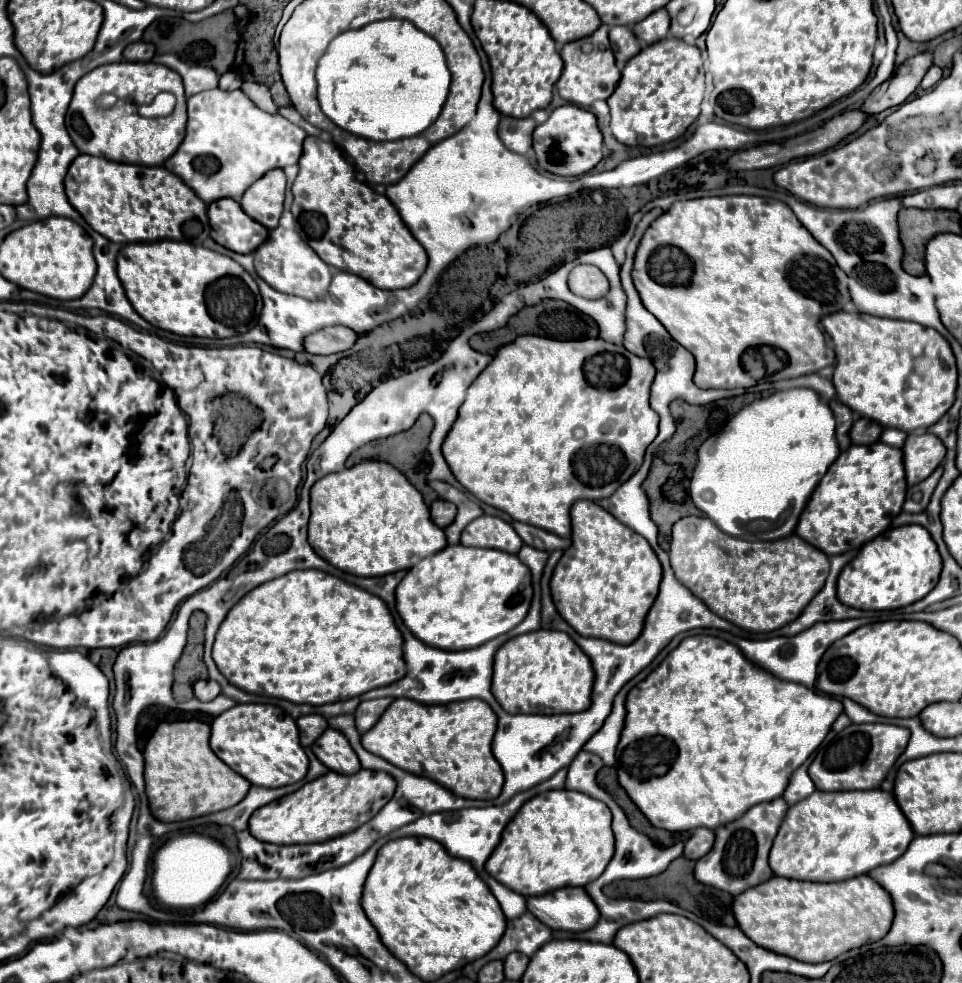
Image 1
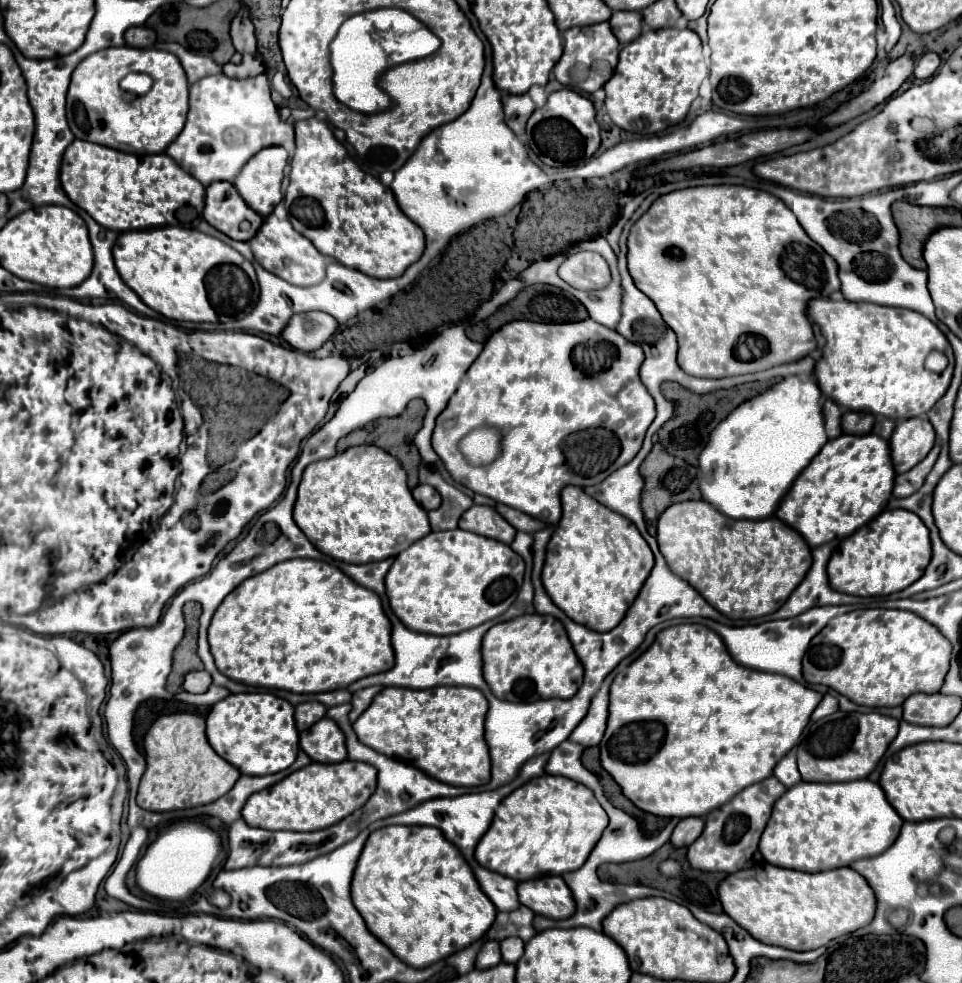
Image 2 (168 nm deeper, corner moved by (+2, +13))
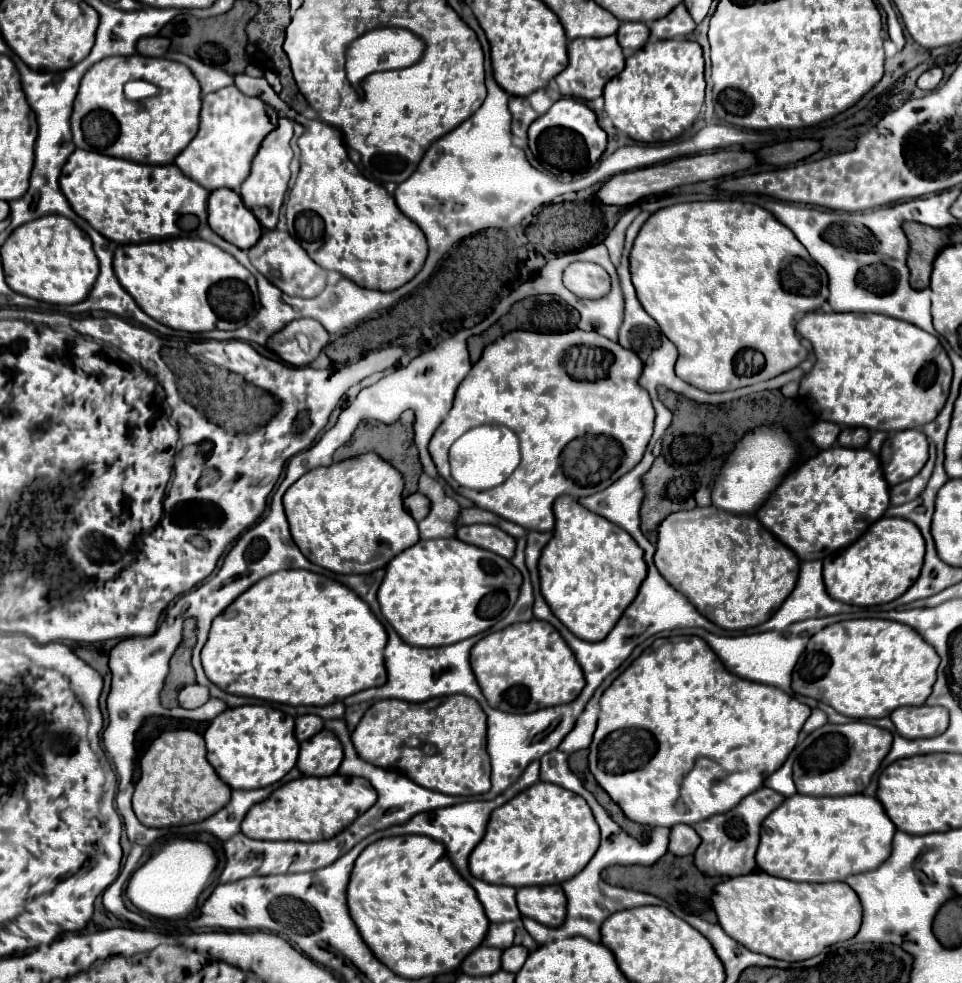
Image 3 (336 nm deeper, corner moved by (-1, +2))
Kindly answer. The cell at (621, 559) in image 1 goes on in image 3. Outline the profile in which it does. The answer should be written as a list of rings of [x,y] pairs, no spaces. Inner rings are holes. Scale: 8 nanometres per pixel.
[[[572,496],[556,498],[554,516],[554,536],[538,562],[540,592],[574,636],[590,642],[606,638],[646,578],[642,550],[626,530],[586,510]]]

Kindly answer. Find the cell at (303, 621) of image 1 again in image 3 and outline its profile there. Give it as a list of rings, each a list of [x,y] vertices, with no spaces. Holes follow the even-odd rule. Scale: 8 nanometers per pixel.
[[[308,570],[270,574],[248,588],[236,602],[212,620],[208,642],[200,652],[204,674],[220,690],[234,696],[260,698],[290,706],[326,706],[360,690],[384,684],[384,626],[344,584]]]

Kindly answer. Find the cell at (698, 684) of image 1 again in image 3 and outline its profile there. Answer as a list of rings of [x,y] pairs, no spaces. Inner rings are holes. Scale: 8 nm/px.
[[[698,636],[658,638],[602,694],[598,726],[596,726],[596,732],[592,736],[590,754],[588,754],[588,766],[590,766],[590,772],[594,774],[596,782],[608,792],[608,796],[622,808],[622,812],[630,820],[650,827],[672,828],[676,824],[692,825],[704,820],[704,818],[714,816],[714,814],[722,814],[722,812],[732,810],[732,806],[736,806],[744,796],[758,790],[764,784],[764,778],[768,778],[768,774],[772,774],[774,770],[778,770],[784,764],[786,756],[796,746],[798,734],[800,734],[802,724],[806,722],[808,716],[810,716],[810,708],[806,704],[798,702],[796,698],[792,698],[790,694],[782,692],[780,688],[750,682],[750,680],[738,678],[734,674],[728,674],[728,670],[724,670],[722,662],[716,658],[716,654],[712,654],[712,648],[702,638],[698,638]]]

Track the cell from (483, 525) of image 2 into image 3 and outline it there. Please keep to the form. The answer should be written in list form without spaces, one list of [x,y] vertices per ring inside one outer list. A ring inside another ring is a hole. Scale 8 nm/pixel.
[[[488,524],[462,526],[456,532],[456,538],[464,540],[466,544],[490,550],[506,560],[510,560],[514,556],[514,550],[516,550],[516,540],[510,534],[506,534],[504,530],[500,530],[496,526],[488,526]]]

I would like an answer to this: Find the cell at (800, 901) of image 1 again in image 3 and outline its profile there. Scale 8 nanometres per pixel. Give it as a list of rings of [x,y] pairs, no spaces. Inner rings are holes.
[[[766,872],[720,882],[712,894],[712,906],[718,924],[730,938],[752,952],[788,962],[808,960],[830,944],[850,940],[862,922],[860,900],[848,884],[798,884]]]

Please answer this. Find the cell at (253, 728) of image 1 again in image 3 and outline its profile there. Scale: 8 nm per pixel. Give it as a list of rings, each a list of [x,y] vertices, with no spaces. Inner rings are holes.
[[[240,706],[240,708],[226,708],[204,732],[206,740],[206,758],[220,776],[224,784],[238,790],[252,790],[252,788],[264,788],[278,780],[282,780],[298,760],[298,742],[294,736],[294,718],[272,708],[272,706]]]

